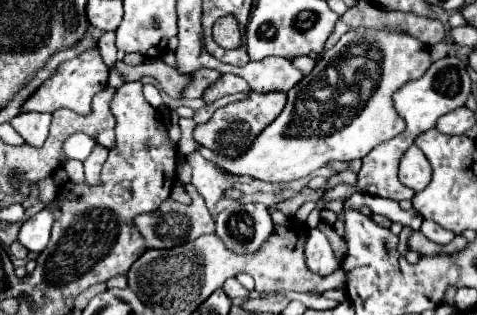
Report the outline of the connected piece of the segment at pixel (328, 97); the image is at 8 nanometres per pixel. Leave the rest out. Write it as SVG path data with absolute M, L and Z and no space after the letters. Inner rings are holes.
M352 30L344 34L332 50L324 54L324 58L300 84L288 90L288 102L280 116L258 134L258 138L246 152L242 152L236 158L228 158L206 148L204 156L228 174L250 176L254 180L264 182L290 182L296 178L310 176L314 170L326 166L328 160L350 162L356 158L364 158L374 146L394 138L406 128L404 120L392 106L392 94L406 82L420 78L430 68L430 64L432 62L428 46L404 32ZM358 46L362 46L362 70L358 70Z

